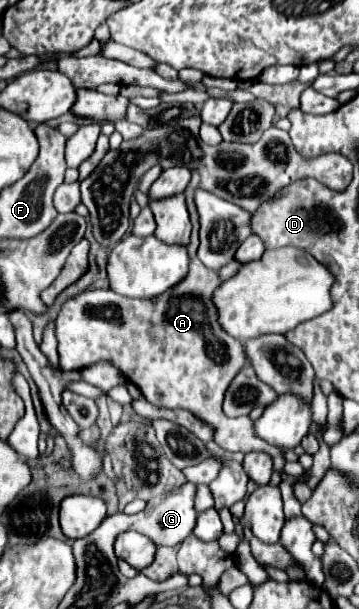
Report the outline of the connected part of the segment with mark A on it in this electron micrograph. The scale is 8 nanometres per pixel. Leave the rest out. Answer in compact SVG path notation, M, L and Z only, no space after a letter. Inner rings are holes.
M193 259L189 263L187 277L181 283L177 283L169 291L165 291L159 297L149 299L149 301L121 297L121 295L113 293L111 289L95 289L95 291L85 291L81 295L77 295L77 297L63 303L59 317L55 321L55 333L57 333L57 341L59 341L59 363L65 371L75 371L75 369L89 367L91 363L97 363L101 359L107 359L125 375L127 381L135 383L139 387L139 391L145 395L145 399L149 399L149 403L153 403L155 407L189 409L193 415L197 415L207 425L211 425L215 429L215 443L221 449L231 451L231 453L235 453L235 451L241 451L241 453L263 451L263 453L271 455L273 469L275 469L275 473L281 475L279 489L283 495L285 517L287 519L303 517L301 505L293 495L293 485L297 481L305 481L307 475L299 475L299 477L287 475L283 471L285 451L259 439L253 433L251 419L229 419L221 411L223 395L225 395L229 383L235 379L235 375L237 375L237 371L241 371L241 367L249 365L249 359L245 359L243 343L229 337L221 329L221 325L217 323L217 311L215 311L215 305L211 305L211 295L219 283L221 281L219 281L215 271L207 269L199 259Z

